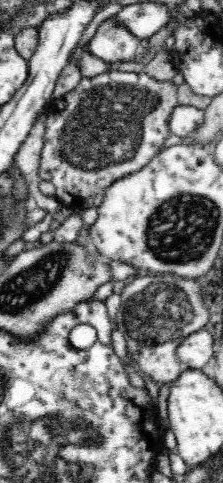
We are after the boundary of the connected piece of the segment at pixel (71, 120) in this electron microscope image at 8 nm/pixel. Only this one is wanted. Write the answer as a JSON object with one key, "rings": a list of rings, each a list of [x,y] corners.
{"rings":[[[109,70],[107,73],[97,75],[97,77],[81,77],[81,81],[77,83],[75,89],[68,91],[57,98],[47,107],[46,119],[44,122],[43,136],[43,153],[41,153],[41,165],[39,168],[40,180],[51,181],[56,188],[54,197],[58,199],[62,206],[70,207],[74,210],[91,209],[98,207],[103,199],[105,190],[118,179],[124,178],[126,175],[139,171],[145,167],[151,160],[153,155],[158,153],[161,145],[165,143],[165,139],[170,136],[169,133],[169,115],[173,111],[173,107],[177,107],[177,97],[175,96],[175,84],[168,82],[159,82],[145,73],[133,73],[117,70]]]}

